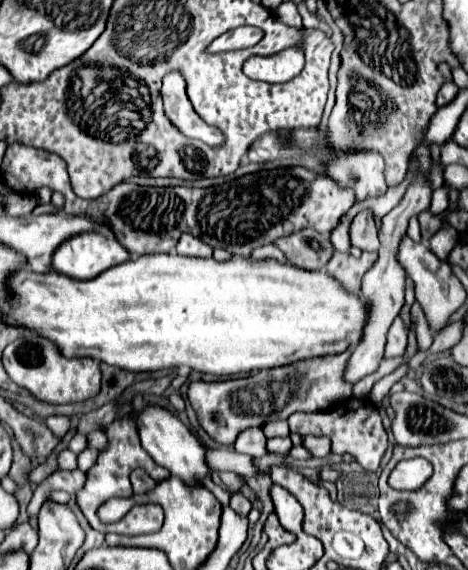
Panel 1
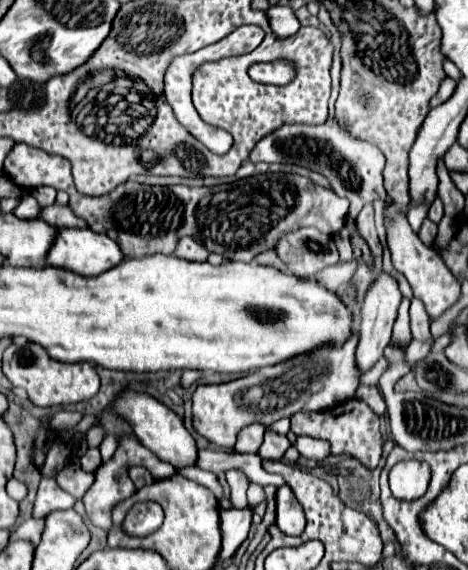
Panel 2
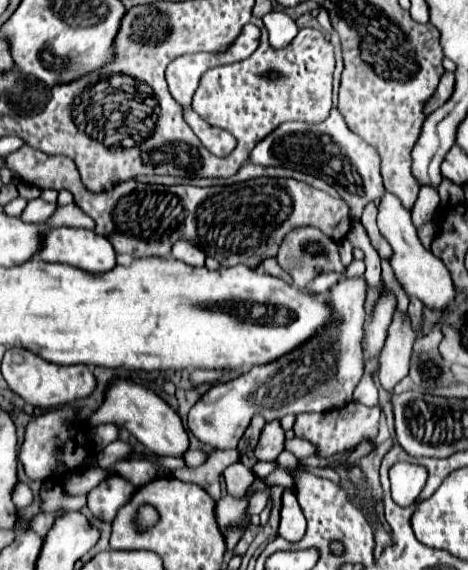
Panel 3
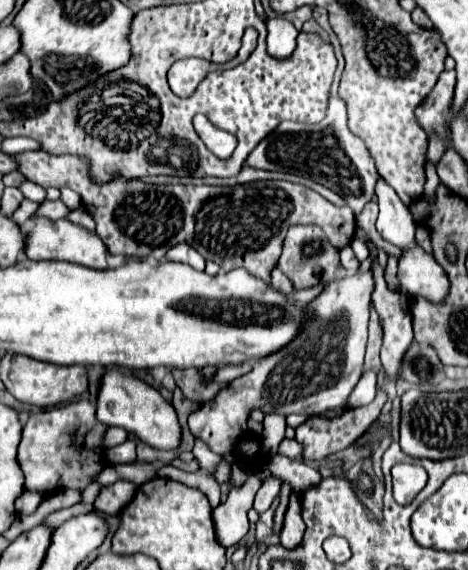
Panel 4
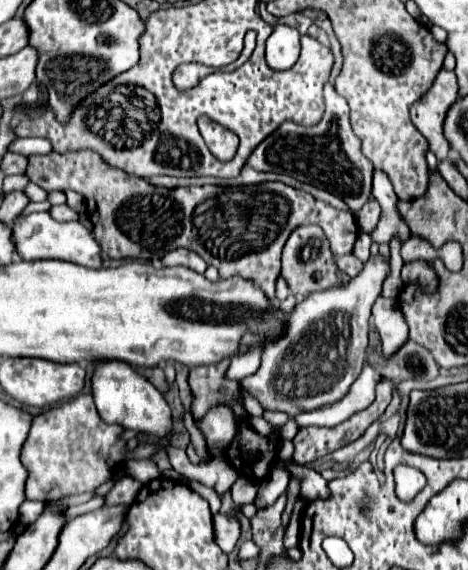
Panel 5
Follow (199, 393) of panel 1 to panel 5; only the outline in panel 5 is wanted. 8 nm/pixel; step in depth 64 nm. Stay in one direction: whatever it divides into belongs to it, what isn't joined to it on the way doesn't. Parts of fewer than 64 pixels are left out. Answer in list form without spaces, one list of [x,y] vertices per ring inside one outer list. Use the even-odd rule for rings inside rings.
[[[374,256],[364,264],[364,270],[358,276],[348,280],[348,284],[314,292],[306,296],[300,304],[296,304],[294,312],[290,314],[290,320],[286,320],[288,322],[286,334],[274,344],[268,344],[266,350],[262,352],[260,368],[252,376],[240,380],[240,400],[244,400],[244,394],[252,394],[262,404],[264,410],[286,412],[288,416],[296,416],[300,412],[318,410],[322,406],[340,402],[350,392],[350,386],[356,382],[364,366],[368,350],[368,320],[372,316],[370,308],[382,290],[386,274],[388,274],[388,262],[382,260],[380,256]],[[230,402],[216,404],[206,412],[206,416],[196,420],[194,424],[206,438],[206,444],[214,456],[224,454],[224,450],[232,444],[238,432],[238,418]]]

